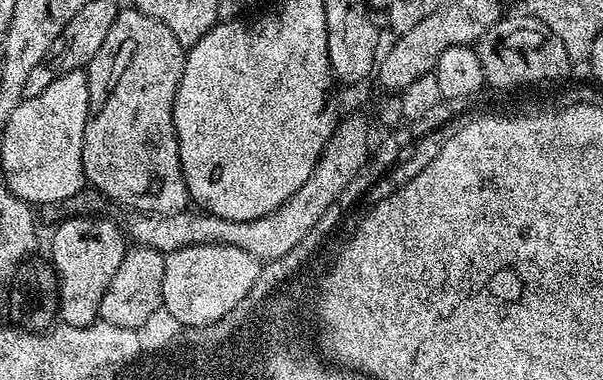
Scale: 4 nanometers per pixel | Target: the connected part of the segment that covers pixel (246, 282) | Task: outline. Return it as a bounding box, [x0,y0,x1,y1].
[161,245,261,326]

